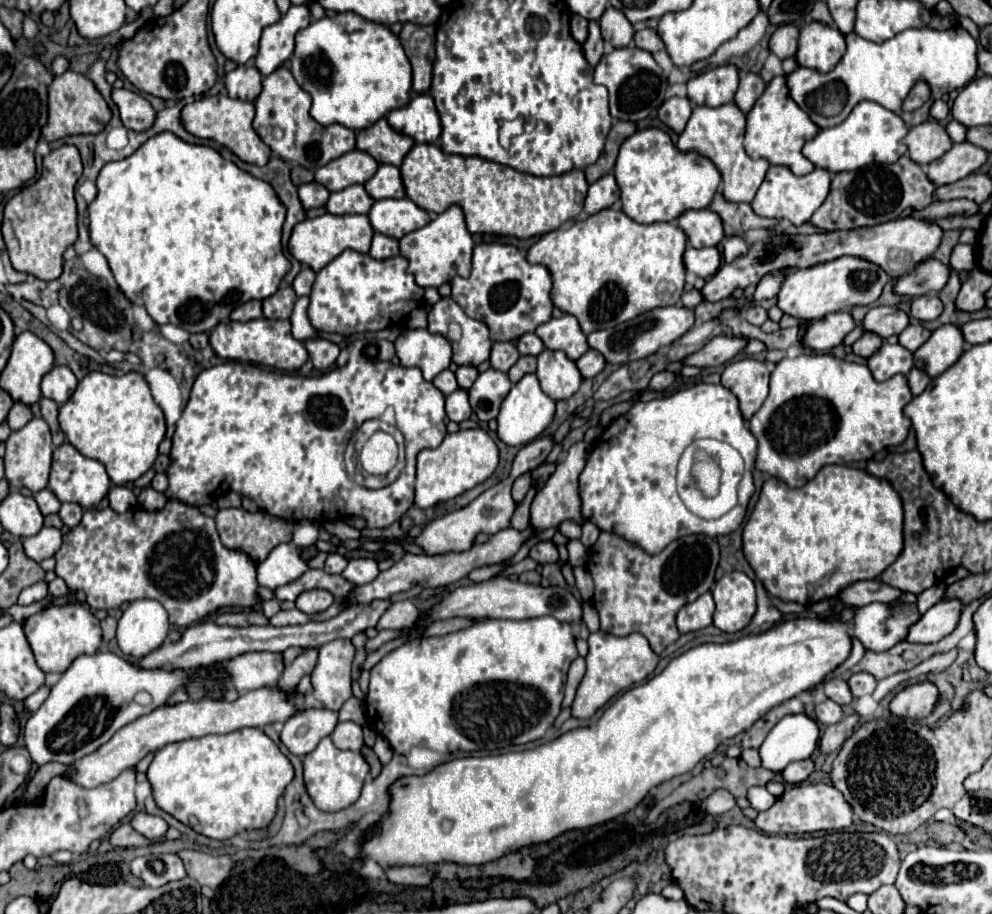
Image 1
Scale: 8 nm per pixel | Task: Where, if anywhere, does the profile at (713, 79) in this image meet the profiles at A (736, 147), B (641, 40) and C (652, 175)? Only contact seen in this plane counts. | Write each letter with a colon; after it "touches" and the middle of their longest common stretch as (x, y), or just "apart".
A: touches (711, 106)
B: apart
C: apart

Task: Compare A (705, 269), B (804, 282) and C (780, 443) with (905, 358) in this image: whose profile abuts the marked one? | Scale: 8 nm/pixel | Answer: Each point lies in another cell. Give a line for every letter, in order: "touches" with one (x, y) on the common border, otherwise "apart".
A: apart
B: apart
C: touches (885, 380)

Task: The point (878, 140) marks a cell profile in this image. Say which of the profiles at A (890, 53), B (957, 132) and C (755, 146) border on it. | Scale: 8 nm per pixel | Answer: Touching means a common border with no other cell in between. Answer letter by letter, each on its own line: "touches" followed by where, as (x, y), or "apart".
A: touches (871, 101)
B: apart
C: touches (803, 147)

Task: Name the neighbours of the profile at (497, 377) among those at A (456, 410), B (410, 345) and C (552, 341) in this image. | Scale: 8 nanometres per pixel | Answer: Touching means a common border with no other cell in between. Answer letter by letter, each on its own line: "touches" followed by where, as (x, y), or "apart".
A: touches (469, 401)
B: apart
C: apart

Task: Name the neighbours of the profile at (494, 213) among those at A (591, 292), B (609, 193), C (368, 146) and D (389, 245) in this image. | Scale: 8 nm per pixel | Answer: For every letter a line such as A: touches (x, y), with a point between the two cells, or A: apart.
A: touches (558, 227)
B: touches (585, 196)
C: touches (406, 153)
D: apart

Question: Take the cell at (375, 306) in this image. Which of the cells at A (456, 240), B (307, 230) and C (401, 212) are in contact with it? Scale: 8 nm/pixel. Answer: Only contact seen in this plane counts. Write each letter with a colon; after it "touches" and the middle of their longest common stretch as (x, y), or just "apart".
A: touches (411, 272)
B: touches (341, 253)
C: apart

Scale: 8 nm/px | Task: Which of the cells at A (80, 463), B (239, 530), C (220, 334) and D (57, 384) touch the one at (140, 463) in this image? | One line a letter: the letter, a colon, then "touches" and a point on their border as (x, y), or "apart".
A: touches (93, 459)
B: apart
C: apart
D: touches (71, 394)

